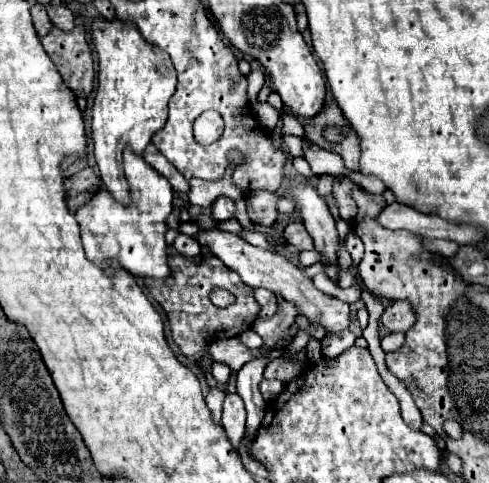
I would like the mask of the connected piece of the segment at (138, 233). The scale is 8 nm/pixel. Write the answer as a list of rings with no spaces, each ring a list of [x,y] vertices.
[[[125,148],[123,152],[123,164],[125,164],[125,178],[129,184],[131,202],[129,204],[117,202],[109,194],[109,190],[101,184],[91,196],[91,200],[87,200],[75,212],[75,218],[81,226],[81,240],[83,240],[85,252],[89,260],[95,264],[115,260],[131,274],[137,274],[141,280],[145,278],[165,280],[171,274],[167,266],[165,218],[173,210],[173,204],[171,204],[173,188],[167,178],[157,174],[139,154],[135,154],[129,148]]]

